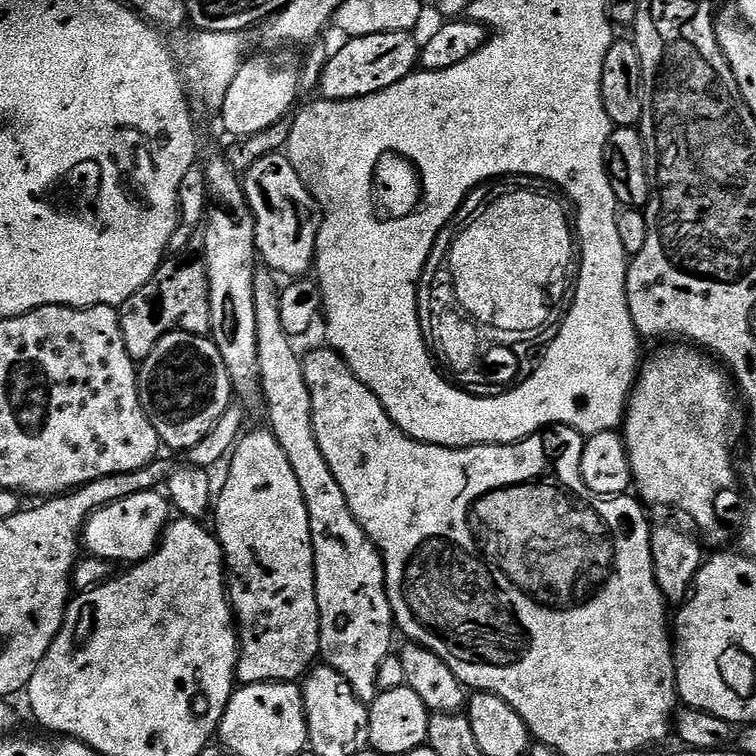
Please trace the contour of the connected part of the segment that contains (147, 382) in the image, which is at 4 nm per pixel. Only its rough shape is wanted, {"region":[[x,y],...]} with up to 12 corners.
{"region":[[166,334],[139,365],[165,449],[198,446],[234,404],[211,335]]}

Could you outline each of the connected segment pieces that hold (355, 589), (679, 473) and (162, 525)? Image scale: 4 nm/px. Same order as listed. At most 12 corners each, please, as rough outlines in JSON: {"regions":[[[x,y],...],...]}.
{"regions":[[[254,278],[267,427],[302,486],[320,656],[369,705],[388,575],[314,434],[281,285]],[[707,351],[645,359],[623,413],[645,505],[724,536],[746,416]],[[163,491],[130,494],[84,523],[83,547],[146,560],[174,509]]]}

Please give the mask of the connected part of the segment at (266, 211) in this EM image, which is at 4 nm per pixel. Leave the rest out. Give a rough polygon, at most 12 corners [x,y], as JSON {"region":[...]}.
{"region":[[283,151],[243,173],[256,250],[273,273],[313,271],[318,205]]}

